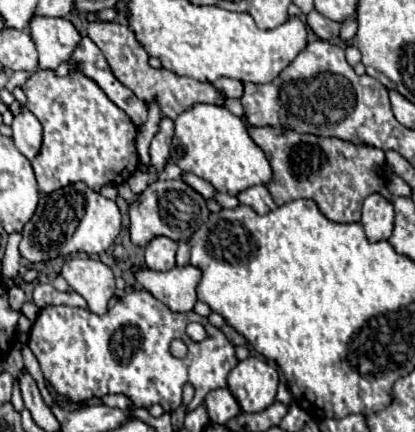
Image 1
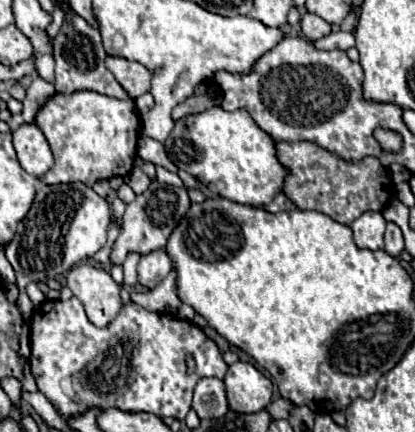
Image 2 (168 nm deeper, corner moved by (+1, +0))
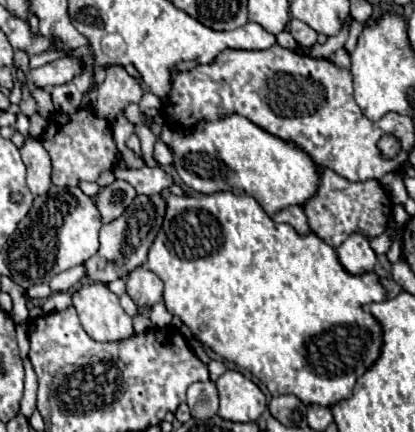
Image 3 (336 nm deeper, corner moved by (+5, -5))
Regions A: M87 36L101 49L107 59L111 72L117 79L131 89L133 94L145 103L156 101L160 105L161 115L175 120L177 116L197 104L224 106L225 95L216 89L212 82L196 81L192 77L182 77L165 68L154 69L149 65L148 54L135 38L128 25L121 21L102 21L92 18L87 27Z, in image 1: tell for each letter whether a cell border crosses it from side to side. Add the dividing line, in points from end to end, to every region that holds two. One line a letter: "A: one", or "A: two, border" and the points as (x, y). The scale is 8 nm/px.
A: one

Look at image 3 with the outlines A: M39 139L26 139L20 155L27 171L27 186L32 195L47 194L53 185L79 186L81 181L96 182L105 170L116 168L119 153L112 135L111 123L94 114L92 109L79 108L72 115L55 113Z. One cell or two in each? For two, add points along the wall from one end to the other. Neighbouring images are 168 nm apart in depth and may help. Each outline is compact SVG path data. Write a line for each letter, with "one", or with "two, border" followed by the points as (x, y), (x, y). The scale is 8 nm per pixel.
A: two, border (39, 139), (50, 159), (50, 180), (53, 184)

